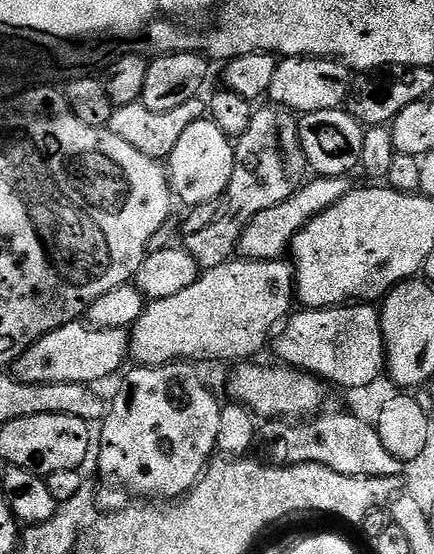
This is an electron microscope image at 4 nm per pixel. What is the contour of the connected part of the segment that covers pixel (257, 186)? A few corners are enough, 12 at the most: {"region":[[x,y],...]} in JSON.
{"region":[[253,110],[216,220],[183,236],[204,271],[305,182],[297,116]]}

